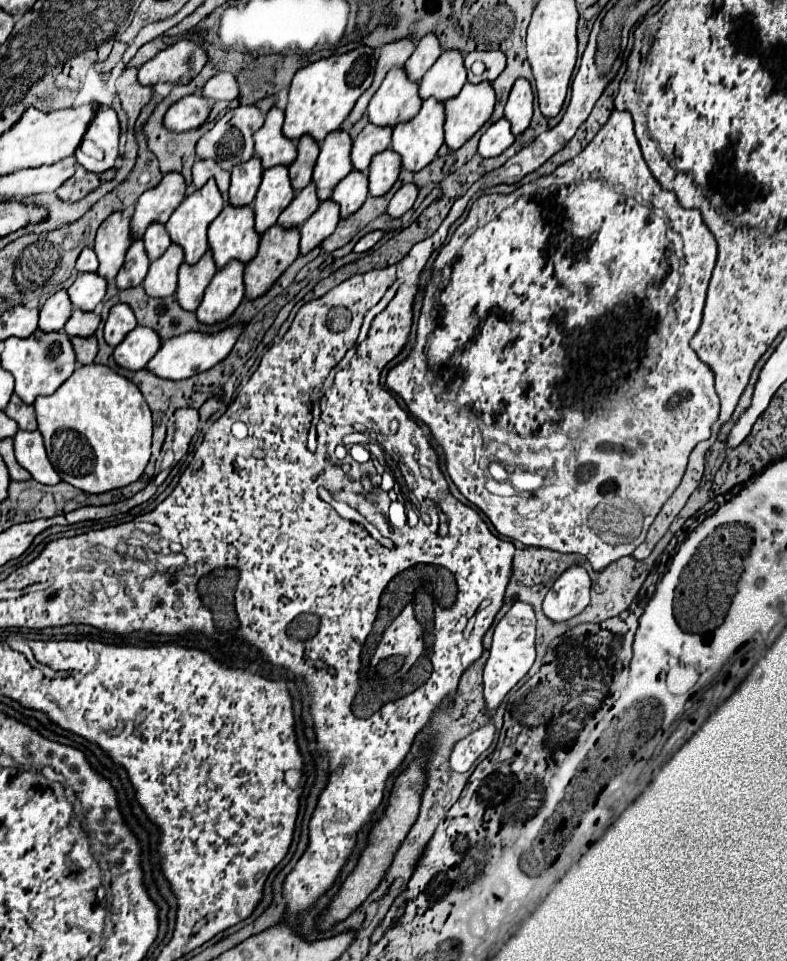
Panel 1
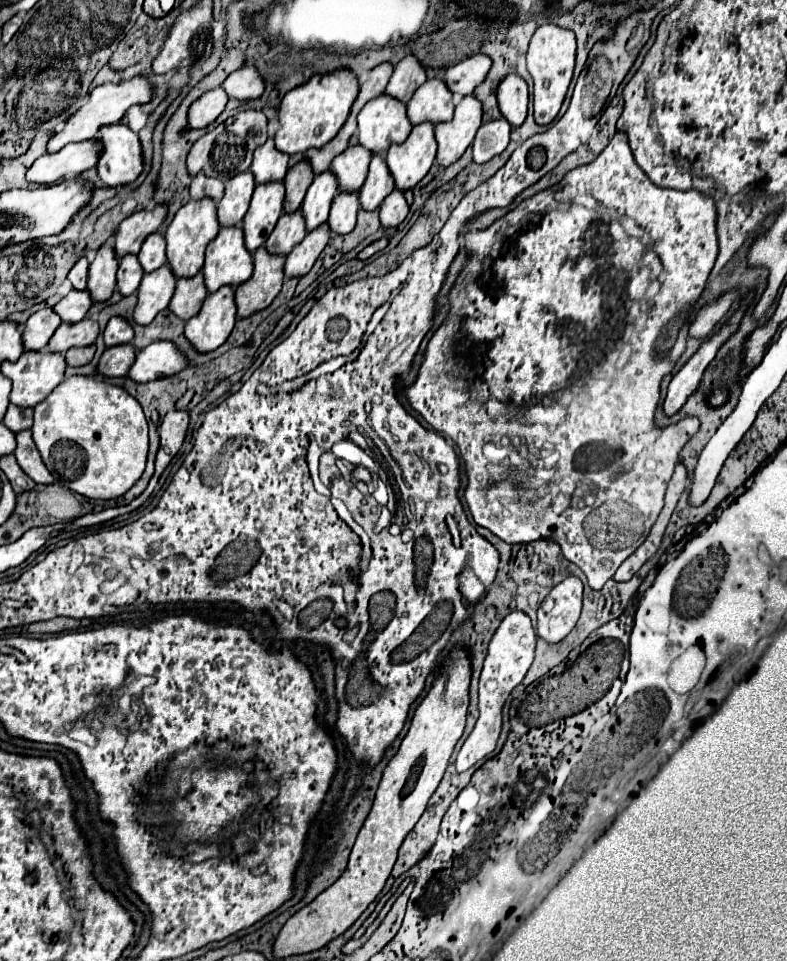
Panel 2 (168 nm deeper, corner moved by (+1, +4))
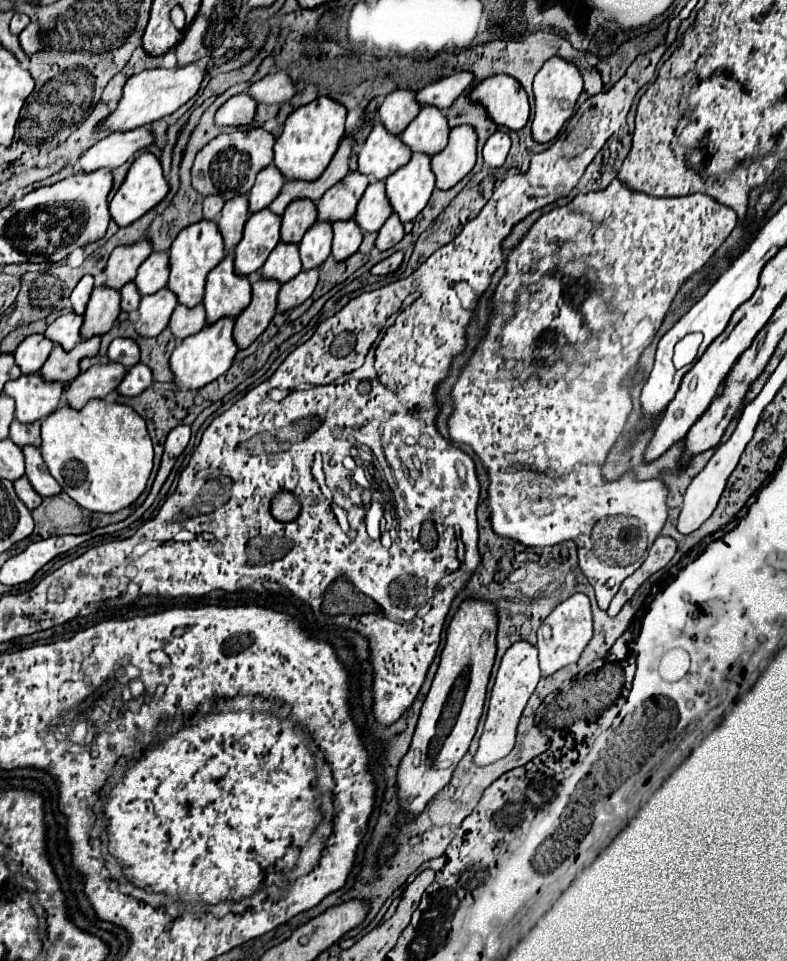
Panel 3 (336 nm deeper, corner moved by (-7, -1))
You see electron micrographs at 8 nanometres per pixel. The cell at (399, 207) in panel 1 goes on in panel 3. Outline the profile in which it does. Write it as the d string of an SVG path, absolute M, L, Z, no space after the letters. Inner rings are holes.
M392 214L392 216L384 222L384 226L380 228L374 246L376 246L380 252L382 252L382 250L388 250L388 248L396 246L396 244L402 240L402 236L404 236L404 226L402 226L402 222L398 220L398 216Z

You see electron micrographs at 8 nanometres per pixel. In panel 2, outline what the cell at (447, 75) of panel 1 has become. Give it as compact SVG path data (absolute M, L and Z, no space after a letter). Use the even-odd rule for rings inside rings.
M432 77L418 91L408 103L408 117L412 125L418 125L422 121L440 123L450 121L454 115L454 101L452 93L446 91L446 83L442 83L442 77Z

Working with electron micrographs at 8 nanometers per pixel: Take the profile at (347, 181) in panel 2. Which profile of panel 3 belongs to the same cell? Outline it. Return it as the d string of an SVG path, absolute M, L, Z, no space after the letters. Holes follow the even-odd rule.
M360 172L348 174L344 180L334 184L322 200L318 200L318 222L338 222L338 220L352 220L354 208L362 198L364 190L368 188L370 180Z

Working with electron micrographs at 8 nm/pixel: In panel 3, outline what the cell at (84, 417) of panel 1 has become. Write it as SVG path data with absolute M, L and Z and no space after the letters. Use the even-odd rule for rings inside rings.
M90 400L82 410L60 406L42 420L42 458L62 490L84 510L118 512L144 492L152 472L152 440L146 422L130 406Z

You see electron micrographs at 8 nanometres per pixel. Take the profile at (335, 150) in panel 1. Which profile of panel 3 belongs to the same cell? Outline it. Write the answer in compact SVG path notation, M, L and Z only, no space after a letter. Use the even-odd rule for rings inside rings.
M314 224L300 242L302 270L320 268L330 256L330 244L332 244L330 224Z

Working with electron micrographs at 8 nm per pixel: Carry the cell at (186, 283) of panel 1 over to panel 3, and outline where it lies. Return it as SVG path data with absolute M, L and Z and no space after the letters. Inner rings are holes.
M178 304L172 312L168 328L174 334L174 338L184 340L184 338L200 332L204 328L204 324L206 324L206 316L204 316L202 304L198 304L196 308L186 308L186 306Z

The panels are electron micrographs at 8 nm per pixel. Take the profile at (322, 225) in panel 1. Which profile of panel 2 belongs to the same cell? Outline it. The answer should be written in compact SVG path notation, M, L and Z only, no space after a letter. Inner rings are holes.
M322 223L322 227L318 227L318 231L308 231L306 237L302 239L302 243L298 243L298 247L294 247L294 251L290 251L284 271L286 271L286 279L288 277L302 277L306 275L314 261L318 259L318 255L322 253L322 249L326 247L326 243L330 241L330 225Z

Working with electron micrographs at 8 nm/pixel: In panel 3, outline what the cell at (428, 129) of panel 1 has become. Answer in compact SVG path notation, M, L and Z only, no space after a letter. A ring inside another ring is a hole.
M412 154L410 162L386 180L386 198L402 224L412 222L428 204L434 190L434 174L426 154Z

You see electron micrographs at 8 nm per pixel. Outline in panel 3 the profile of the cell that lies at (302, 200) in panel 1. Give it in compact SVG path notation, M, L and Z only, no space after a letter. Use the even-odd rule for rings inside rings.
M280 242L268 256L260 274L266 280L276 280L276 282L284 284L284 282L292 280L294 276L298 276L300 270L302 270L302 264L298 260L298 246Z

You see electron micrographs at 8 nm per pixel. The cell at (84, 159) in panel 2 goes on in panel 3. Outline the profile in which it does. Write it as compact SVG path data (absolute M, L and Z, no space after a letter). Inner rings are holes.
M134 128L128 132L114 132L96 142L78 158L80 172L94 172L98 168L118 168L132 160L138 152L148 150L154 144L154 132L150 128Z

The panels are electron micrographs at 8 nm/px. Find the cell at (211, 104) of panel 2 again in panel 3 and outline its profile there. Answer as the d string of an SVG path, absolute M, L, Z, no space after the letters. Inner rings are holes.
M236 94L232 96L218 112L216 124L218 126L248 126L256 114L256 100L250 94Z

